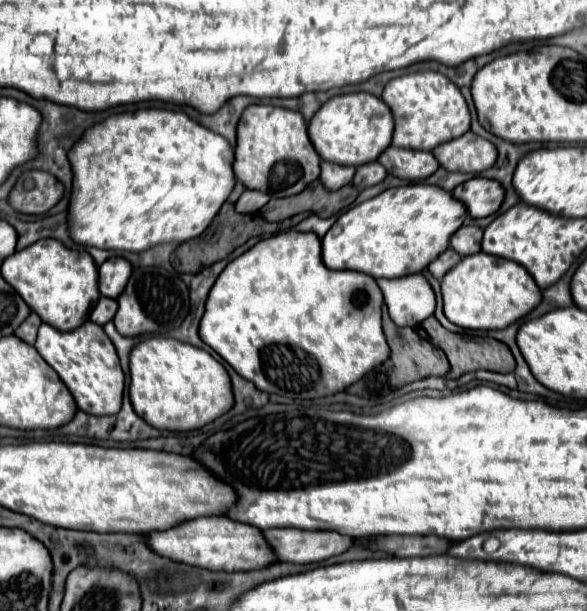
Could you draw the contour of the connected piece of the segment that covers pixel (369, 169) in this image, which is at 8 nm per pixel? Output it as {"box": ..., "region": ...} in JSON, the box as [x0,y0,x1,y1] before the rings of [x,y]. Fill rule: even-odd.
{"box":[352,162,386,190],"region":[[[368,162],[368,164],[362,164],[356,168],[356,174],[354,174],[354,180],[352,184],[358,188],[358,190],[364,190],[368,186],[374,186],[378,182],[382,182],[386,176],[386,170],[382,164],[378,162]]]}

